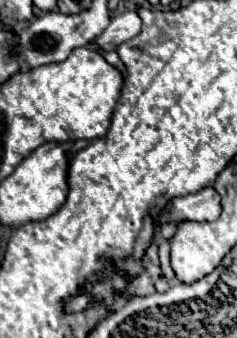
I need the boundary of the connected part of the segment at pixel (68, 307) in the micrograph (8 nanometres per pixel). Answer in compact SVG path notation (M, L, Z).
M77 294L73 296L71 300L67 300L65 304L65 314L71 314L71 312L83 312L91 306L93 302L93 296L91 294Z

